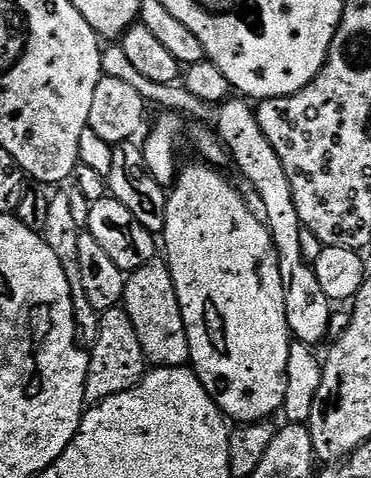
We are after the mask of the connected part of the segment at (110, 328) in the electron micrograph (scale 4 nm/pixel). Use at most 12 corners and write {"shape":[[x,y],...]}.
{"shape":[[123,306],[100,316],[85,400],[128,392],[146,374],[144,350]]}

